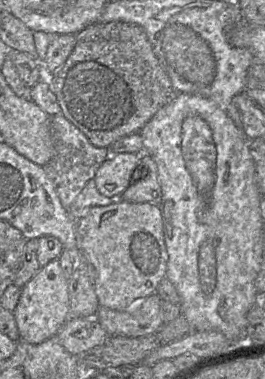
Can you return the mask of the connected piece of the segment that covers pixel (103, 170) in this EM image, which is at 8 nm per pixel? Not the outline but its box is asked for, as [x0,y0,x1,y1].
[93,153,140,198]

